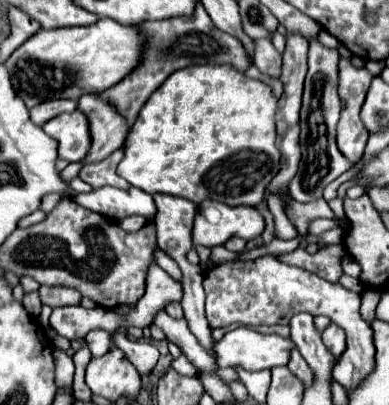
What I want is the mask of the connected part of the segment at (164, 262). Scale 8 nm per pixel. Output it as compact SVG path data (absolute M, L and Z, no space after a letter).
M160 247L154 249L154 261L156 261L162 269L166 269L176 281L180 281L180 269L178 269L178 265L172 261L172 257L168 257L166 253L162 253Z

